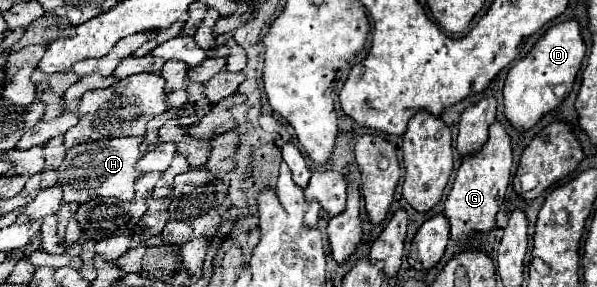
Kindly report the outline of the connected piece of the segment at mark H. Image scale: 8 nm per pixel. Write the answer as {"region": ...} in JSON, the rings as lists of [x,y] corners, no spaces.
{"region":[[[136,136],[136,138],[100,140],[100,142],[90,142],[90,144],[70,148],[70,156],[62,164],[60,182],[58,182],[64,186],[64,200],[88,202],[88,200],[96,200],[98,196],[132,200],[136,194],[134,182],[142,176],[142,172],[136,168],[138,158],[142,158],[142,152],[140,152],[142,142],[144,142],[144,136]]]}

